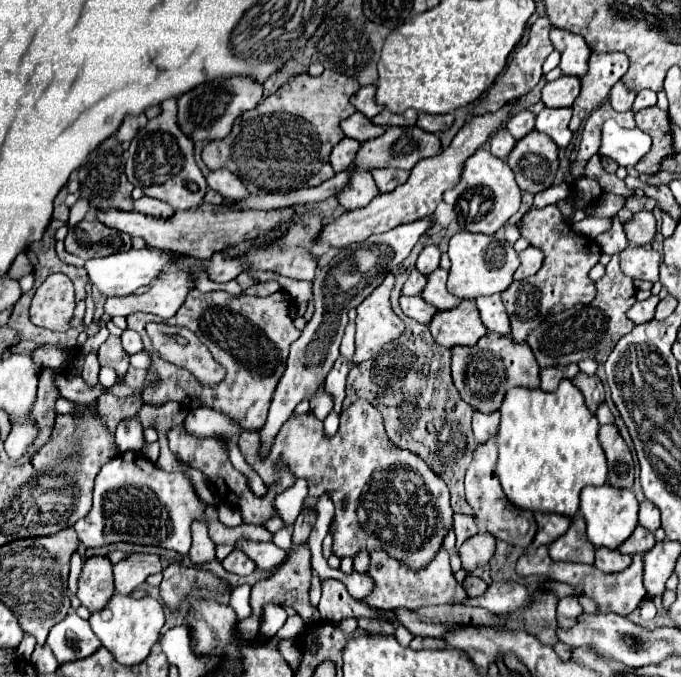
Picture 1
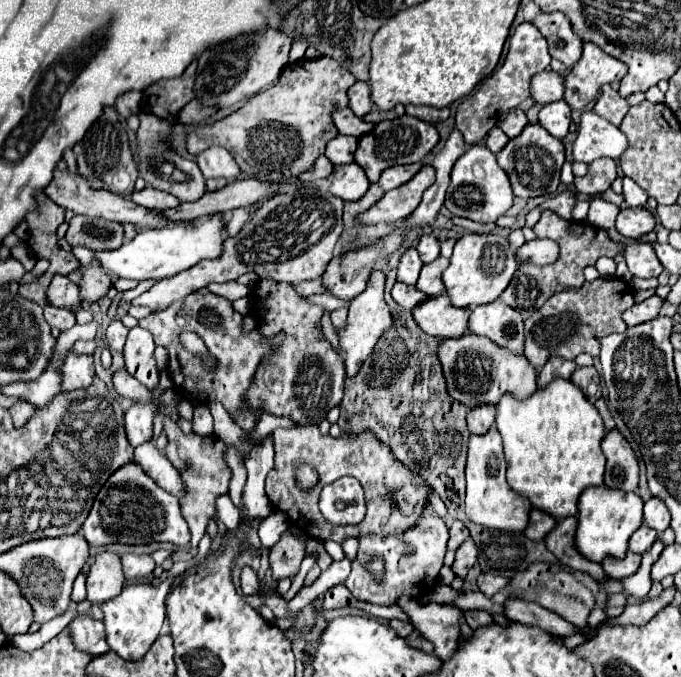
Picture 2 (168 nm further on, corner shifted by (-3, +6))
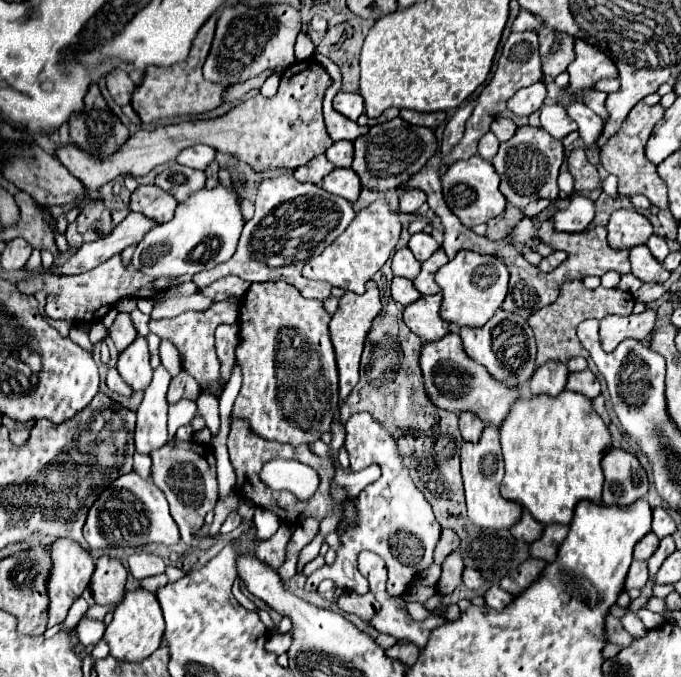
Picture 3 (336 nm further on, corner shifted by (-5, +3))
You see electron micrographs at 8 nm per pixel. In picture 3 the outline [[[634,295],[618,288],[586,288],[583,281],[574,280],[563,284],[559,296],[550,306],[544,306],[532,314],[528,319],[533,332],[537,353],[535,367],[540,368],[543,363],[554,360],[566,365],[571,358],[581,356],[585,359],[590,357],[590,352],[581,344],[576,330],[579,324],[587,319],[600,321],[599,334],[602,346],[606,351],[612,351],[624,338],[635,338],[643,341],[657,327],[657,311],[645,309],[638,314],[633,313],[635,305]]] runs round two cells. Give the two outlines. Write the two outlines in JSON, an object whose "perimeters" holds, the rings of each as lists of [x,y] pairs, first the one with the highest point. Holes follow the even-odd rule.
{"perimeters":[[[[581,280],[563,284],[560,294],[553,304],[537,310],[528,319],[537,347],[535,367],[540,368],[549,360],[567,365],[569,360],[576,356],[589,358],[590,352],[584,348],[576,334],[579,324],[587,319],[600,321],[610,315],[629,316],[633,313],[635,301],[634,295],[619,289],[619,287],[604,288],[600,285],[598,288],[589,290]]],[[[645,309],[629,316],[610,315],[600,320],[599,334],[602,346],[612,351],[624,338],[635,338],[643,341],[657,327],[657,311]]]]}

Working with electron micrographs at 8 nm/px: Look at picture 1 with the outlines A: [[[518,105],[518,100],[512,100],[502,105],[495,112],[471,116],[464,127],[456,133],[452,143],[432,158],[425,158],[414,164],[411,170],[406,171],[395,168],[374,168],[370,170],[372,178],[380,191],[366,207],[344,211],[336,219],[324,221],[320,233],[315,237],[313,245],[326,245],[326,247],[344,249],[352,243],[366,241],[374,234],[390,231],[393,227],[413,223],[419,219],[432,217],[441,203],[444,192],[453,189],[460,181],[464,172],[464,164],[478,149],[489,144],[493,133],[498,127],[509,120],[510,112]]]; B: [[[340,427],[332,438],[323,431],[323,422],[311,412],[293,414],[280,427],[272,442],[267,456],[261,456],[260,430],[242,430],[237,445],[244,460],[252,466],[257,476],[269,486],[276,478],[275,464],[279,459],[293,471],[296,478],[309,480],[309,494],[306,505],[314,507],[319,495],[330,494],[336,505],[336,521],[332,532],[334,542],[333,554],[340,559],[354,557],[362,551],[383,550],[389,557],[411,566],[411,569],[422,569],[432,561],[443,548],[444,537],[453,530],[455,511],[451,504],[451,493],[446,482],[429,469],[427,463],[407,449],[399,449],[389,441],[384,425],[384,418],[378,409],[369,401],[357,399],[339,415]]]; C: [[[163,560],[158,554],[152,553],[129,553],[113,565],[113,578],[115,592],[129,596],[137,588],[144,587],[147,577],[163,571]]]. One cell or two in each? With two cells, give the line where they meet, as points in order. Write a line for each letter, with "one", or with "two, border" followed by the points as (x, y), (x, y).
A: two, border (409, 171), (407, 179), (401, 184), (398, 184), (388, 192), (380, 193)
B: one
C: one

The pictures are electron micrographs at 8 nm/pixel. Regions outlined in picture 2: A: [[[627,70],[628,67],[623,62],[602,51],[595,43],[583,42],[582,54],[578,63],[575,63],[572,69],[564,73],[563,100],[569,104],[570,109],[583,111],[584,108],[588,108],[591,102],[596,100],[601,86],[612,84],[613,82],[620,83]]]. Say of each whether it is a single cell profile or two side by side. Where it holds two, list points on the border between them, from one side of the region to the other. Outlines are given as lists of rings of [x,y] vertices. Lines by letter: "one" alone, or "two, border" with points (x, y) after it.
A: one

